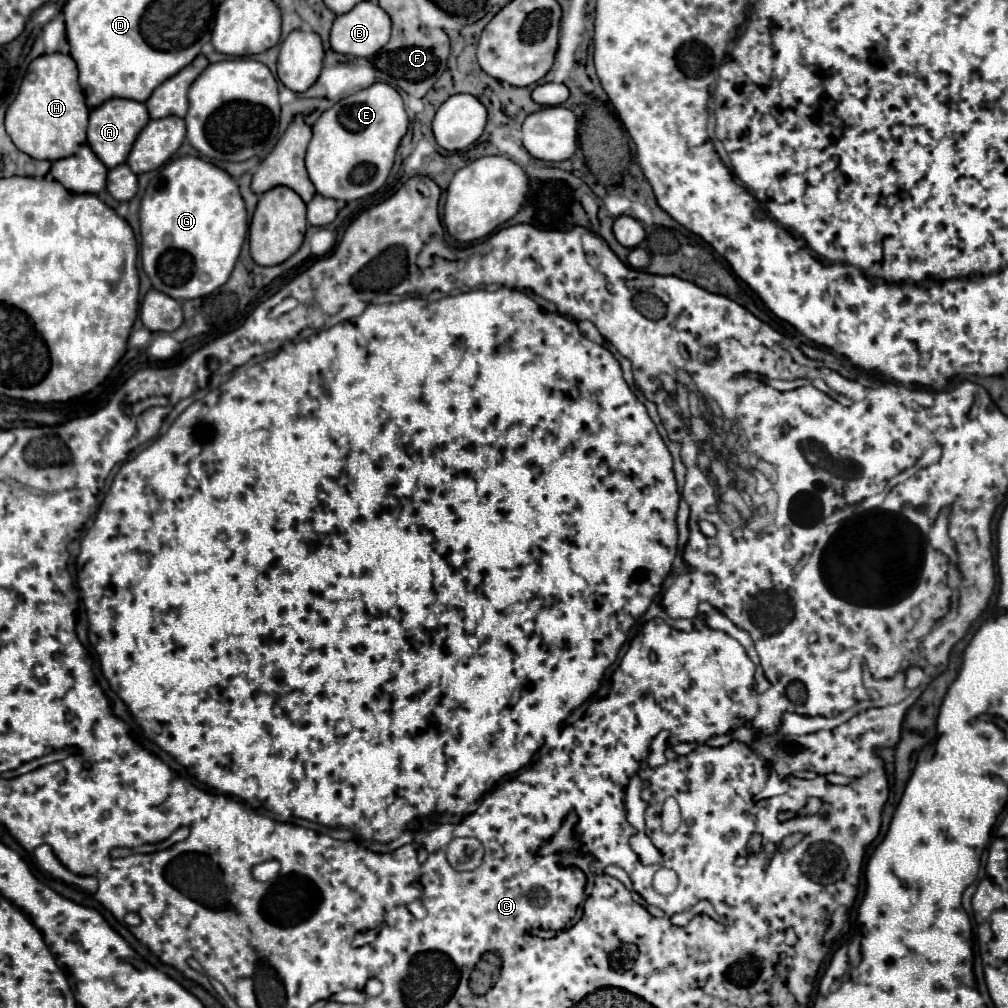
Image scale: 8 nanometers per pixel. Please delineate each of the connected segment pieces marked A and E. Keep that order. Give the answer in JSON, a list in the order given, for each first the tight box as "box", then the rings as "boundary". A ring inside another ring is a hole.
[{"box":[87,98,149,168],"boundary":[[[111,98],[91,110],[89,128],[87,128],[87,144],[93,148],[93,152],[97,152],[99,160],[107,168],[115,168],[117,164],[123,164],[127,160],[133,140],[137,138],[141,128],[145,128],[147,122],[149,122],[149,112],[145,104],[137,100],[127,100],[127,98]]]},{"box":[305,82,409,202],"boundary":[[[375,82],[325,110],[313,124],[313,138],[305,156],[305,166],[317,194],[351,202],[377,192],[393,168],[397,144],[407,128],[409,118],[403,100],[385,82]]]}]

